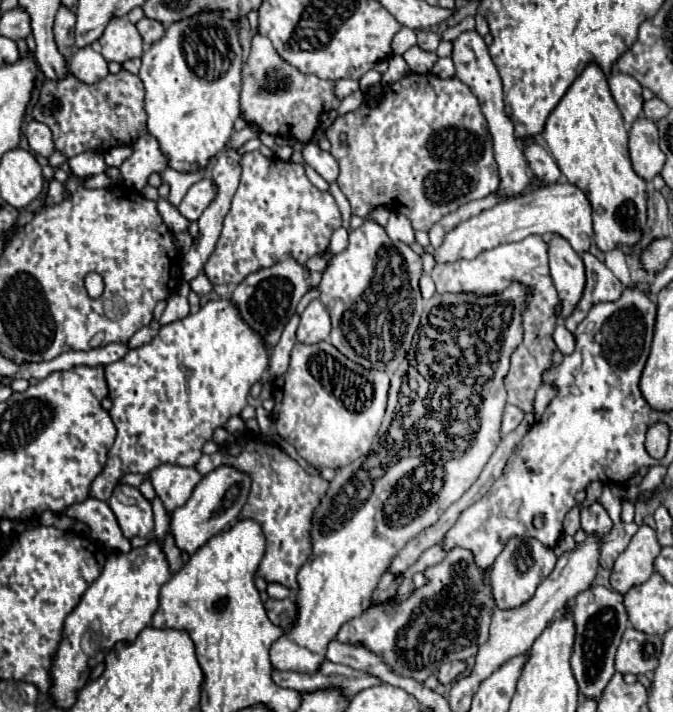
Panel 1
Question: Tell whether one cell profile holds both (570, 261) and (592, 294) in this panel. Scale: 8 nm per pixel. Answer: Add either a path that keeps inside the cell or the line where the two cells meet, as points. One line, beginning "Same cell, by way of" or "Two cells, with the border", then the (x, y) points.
Two cells, with the border (564, 319), (567, 319), (569, 314), (573, 312), (573, 308), (581, 300), (583, 290), (585, 289), (586, 270), (581, 255)

